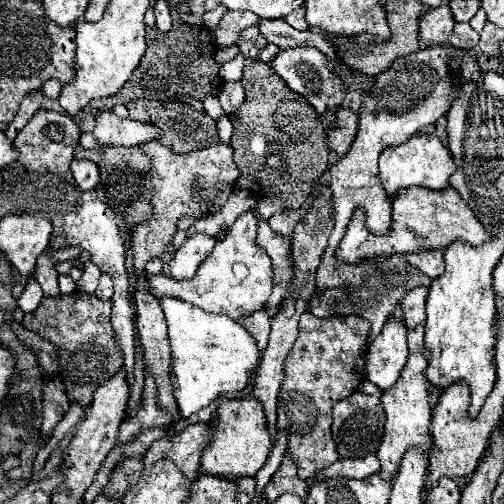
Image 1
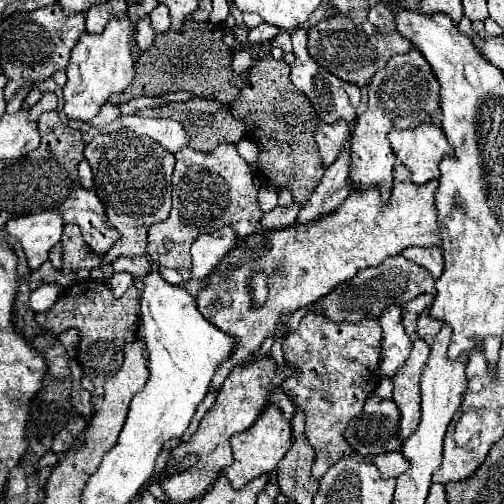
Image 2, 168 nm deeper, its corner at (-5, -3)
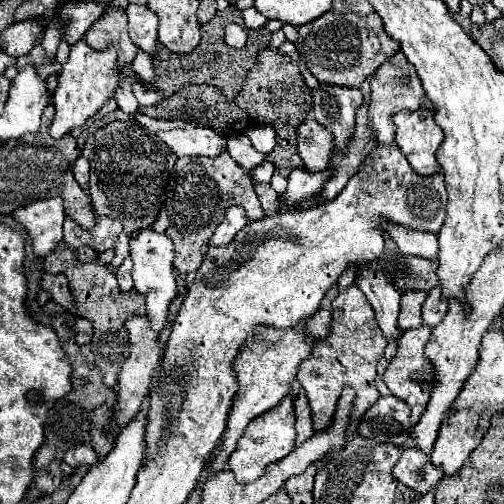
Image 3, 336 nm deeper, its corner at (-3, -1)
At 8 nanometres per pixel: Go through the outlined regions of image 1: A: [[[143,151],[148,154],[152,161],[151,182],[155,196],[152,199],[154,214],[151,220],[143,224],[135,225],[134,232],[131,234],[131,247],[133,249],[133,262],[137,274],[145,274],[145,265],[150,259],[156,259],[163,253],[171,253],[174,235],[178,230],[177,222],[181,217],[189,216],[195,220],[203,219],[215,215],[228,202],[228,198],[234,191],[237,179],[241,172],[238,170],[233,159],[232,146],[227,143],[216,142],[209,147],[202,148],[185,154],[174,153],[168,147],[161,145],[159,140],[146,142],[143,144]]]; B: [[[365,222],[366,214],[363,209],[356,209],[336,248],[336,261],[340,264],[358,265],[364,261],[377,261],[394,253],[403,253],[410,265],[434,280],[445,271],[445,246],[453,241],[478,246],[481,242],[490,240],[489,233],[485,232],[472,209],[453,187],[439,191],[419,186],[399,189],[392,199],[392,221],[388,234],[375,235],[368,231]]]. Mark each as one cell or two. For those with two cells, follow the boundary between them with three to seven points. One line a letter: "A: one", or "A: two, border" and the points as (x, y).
A: one
B: two, border (442, 250), (436, 248), (419, 252), (411, 251), (406, 254)

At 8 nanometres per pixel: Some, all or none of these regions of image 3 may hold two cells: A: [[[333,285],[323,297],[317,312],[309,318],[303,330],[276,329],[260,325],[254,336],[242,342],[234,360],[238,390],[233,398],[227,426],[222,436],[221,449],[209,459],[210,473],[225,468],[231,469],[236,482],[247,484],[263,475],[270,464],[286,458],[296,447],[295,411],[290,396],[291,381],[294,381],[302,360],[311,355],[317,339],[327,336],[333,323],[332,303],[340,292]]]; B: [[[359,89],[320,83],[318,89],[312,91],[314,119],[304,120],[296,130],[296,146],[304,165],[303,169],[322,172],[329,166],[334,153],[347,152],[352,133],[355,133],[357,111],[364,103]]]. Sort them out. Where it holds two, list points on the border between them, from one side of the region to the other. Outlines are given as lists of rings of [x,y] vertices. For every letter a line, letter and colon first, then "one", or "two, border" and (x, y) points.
A: two, border (289, 395), (260, 413), (244, 428), (228, 455), (227, 467)
B: two, border (314, 119), (331, 135), (331, 151), (333, 153)

